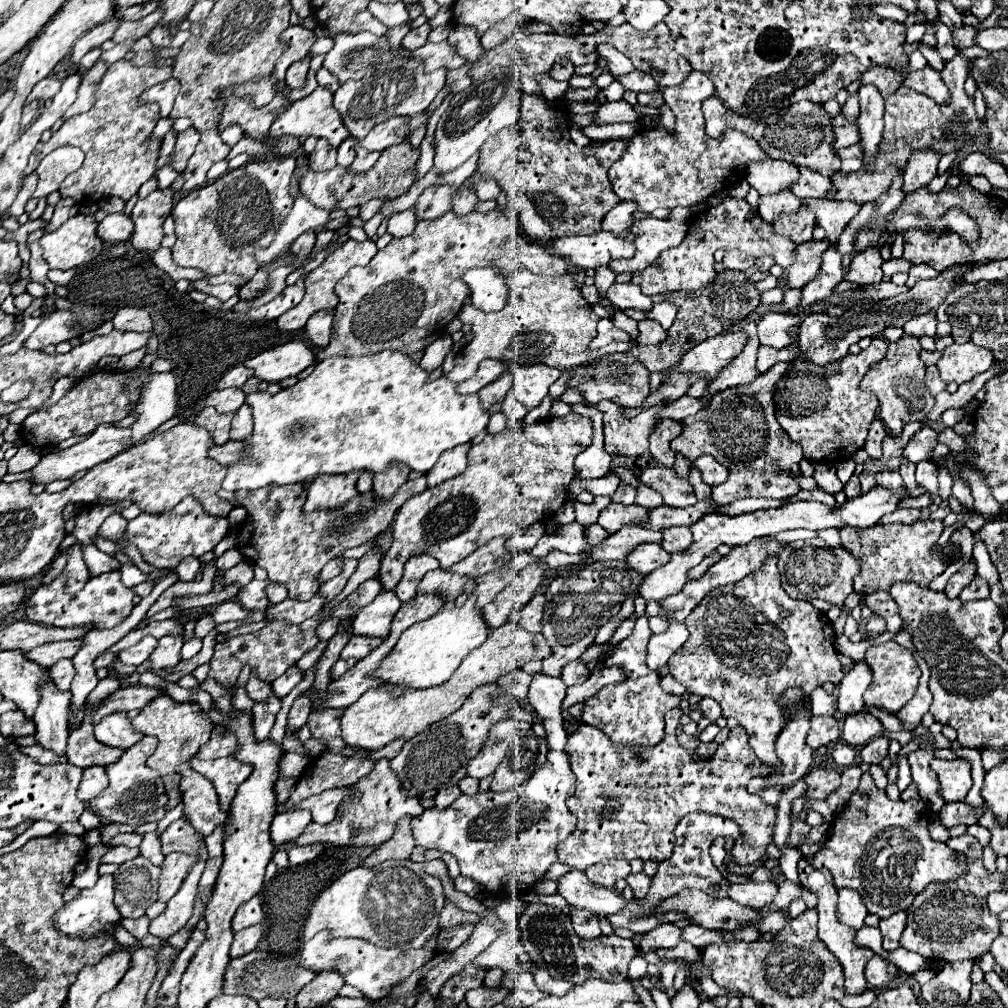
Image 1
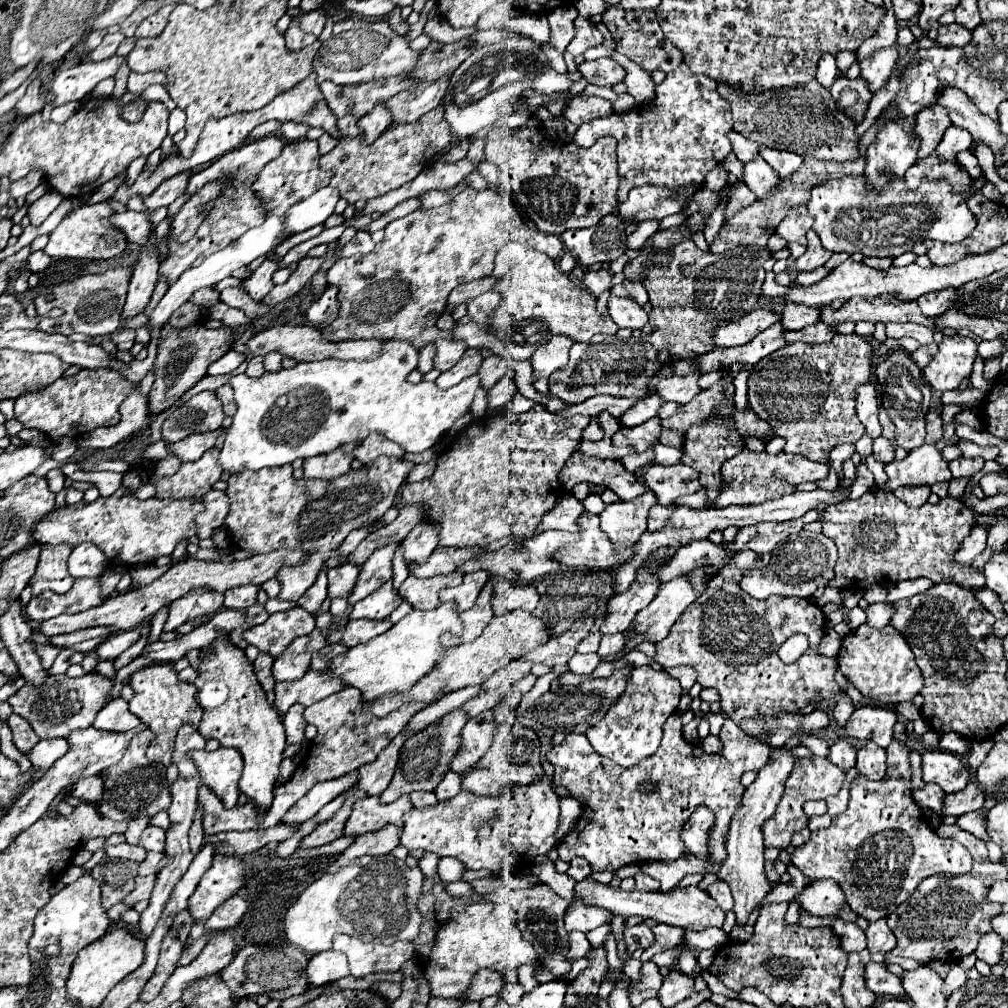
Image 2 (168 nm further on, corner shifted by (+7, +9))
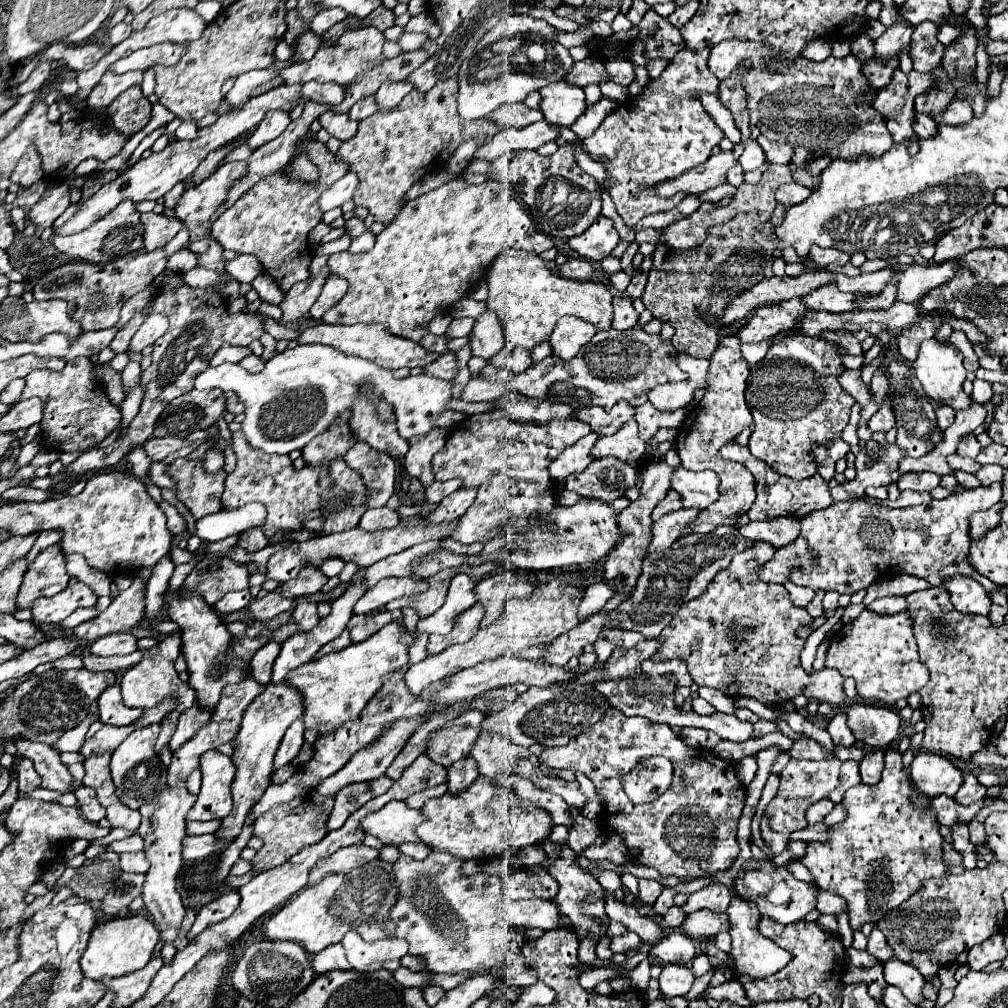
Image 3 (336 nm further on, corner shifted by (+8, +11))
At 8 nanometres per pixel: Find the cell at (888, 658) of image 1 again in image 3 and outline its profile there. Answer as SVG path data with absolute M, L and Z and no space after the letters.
M864 610L856 620L834 632L826 666L838 670L844 678L852 676L858 684L858 694L866 700L878 700L894 706L928 684L928 670L918 658L918 646L912 634L912 620L906 612L880 616Z

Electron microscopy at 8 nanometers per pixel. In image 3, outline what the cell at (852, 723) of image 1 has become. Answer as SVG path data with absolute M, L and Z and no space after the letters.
M854 704L846 714L856 740L862 740L870 748L884 750L900 734L900 716L888 708Z

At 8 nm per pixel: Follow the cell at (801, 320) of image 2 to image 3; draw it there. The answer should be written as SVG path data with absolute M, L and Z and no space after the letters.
M828 284L828 286L822 286L814 292L810 292L802 300L804 300L804 306L808 306L812 310L824 310L824 312L840 314L840 312L848 310L846 304L852 298L854 298L854 294L844 294L834 284Z

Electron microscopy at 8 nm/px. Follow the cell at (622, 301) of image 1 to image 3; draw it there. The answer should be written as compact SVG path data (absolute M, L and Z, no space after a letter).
M580 258L568 260L564 266L558 266L558 268L564 278L572 278L572 280L592 280L596 274L594 266L588 260L580 260Z

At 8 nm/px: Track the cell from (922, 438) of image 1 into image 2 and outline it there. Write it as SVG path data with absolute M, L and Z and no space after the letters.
M929 412L925 416L925 422L927 422L927 436L925 436L925 444L935 444L943 438L943 420L937 412Z

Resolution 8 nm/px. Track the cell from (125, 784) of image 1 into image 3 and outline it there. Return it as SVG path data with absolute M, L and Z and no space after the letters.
M152 724L140 730L134 730L122 744L112 752L112 780L116 786L116 796L120 802L128 808L140 808L142 804L150 802L160 790L162 790L162 778L164 778L164 788L166 788L166 768L162 770L160 758L154 754L154 742L160 734L160 724Z

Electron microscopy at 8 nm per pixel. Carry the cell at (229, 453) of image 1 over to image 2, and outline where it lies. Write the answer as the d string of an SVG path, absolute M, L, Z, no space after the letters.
M221 428L215 432L189 434L187 438L179 440L175 444L167 444L167 450L181 460L199 460L203 456L203 452L207 452L209 448L215 446L215 440L219 434L221 434Z

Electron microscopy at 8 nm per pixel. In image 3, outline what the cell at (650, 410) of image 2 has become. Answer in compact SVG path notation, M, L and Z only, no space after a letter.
M624 400L616 406L612 406L610 410L600 408L600 406L590 406L590 408L582 408L576 412L576 418L582 422L588 422L590 428L594 432L598 432L600 436L608 436L608 434L616 434L618 428L622 428L628 420L634 418L634 410L630 404L624 404Z

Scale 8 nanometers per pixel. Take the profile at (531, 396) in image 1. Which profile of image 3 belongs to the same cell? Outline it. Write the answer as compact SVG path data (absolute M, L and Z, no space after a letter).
M564 316L556 324L548 344L552 346L554 356L560 356L560 360L572 360L594 334L596 328L592 328L592 324L576 316Z

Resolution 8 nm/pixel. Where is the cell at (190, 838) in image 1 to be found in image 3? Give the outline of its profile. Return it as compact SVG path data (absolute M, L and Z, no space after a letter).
M136 832L136 834L132 834L132 836L124 838L124 840L116 840L116 842L108 844L108 848L112 848L118 854L120 852L138 852L138 850L144 848L144 838Z

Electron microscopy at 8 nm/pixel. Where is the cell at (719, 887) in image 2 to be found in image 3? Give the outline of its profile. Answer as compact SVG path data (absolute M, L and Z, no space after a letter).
M712 882L708 886L704 886L702 890L690 894L686 904L682 906L682 910L686 914L700 910L700 908L708 908L708 910L714 910L714 912L726 912L728 904L730 904L728 886L724 886L722 882Z

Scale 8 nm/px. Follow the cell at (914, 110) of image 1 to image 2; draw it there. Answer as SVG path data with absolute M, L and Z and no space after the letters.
M877 122L873 126L873 130L867 130L861 138L861 158L853 160L853 162L833 162L833 160L817 160L817 158L805 158L803 164L799 166L797 172L793 172L793 176L789 178L779 178L777 186L767 192L765 196L757 198L751 206L747 208L741 208L739 214L735 212L733 218L725 220L725 224L721 226L717 238L713 240L713 244L709 244L709 252L713 254L721 254L721 252L727 252L727 250L733 250L735 246L741 246L741 244L755 244L759 248L765 248L767 246L767 240L769 236L775 232L777 224L787 216L787 212L791 208L803 208L809 198L811 198L811 188L817 186L817 182L823 182L823 180L833 180L833 178L843 178L843 176L859 176L863 174L865 170L865 150L869 146L869 142L873 142L877 130L883 126L883 122Z

